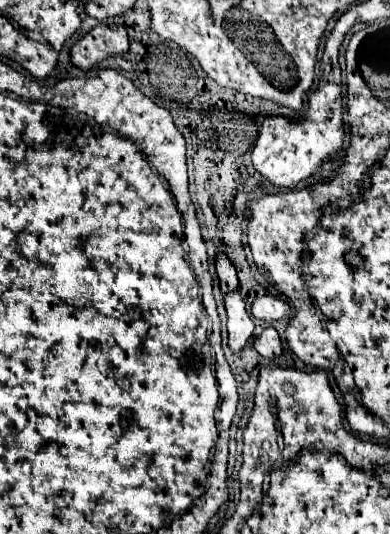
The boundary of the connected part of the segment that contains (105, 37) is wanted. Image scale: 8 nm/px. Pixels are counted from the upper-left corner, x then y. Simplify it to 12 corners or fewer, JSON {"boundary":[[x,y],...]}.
{"boundary":[[97,24],[71,46],[71,62],[91,70],[95,62],[125,54],[123,26]]}

